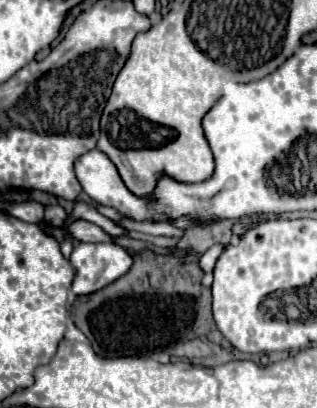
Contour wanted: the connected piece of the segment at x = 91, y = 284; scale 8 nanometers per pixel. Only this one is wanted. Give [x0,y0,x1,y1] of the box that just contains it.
[70,242,134,296]

